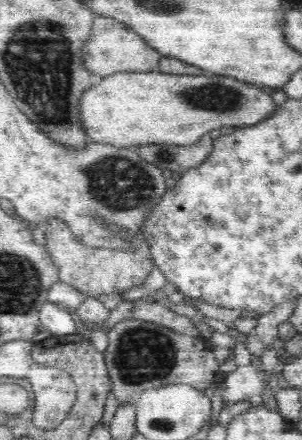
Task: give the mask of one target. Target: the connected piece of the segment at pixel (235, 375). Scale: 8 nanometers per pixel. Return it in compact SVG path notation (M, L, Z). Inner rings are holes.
M255 365L237 366L234 372L225 376L226 388L220 398L221 409L229 407L237 401L247 401L253 395L260 395L268 388L266 382L260 374L260 369Z

